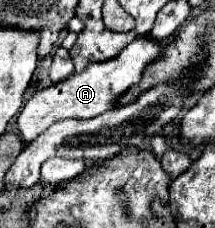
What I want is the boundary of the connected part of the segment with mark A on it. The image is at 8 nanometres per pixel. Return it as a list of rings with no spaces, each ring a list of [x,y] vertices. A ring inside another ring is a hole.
[[[142,36],[130,42],[116,58],[88,64],[88,68],[82,74],[72,74],[68,80],[56,86],[36,90],[18,116],[18,128],[24,138],[24,144],[30,144],[36,136],[46,132],[54,122],[62,122],[68,118],[90,118],[106,112],[106,108],[114,108],[118,96],[122,96],[126,88],[130,88],[142,78],[146,64],[156,60],[160,52],[162,52],[160,42],[152,40],[150,36]]]

